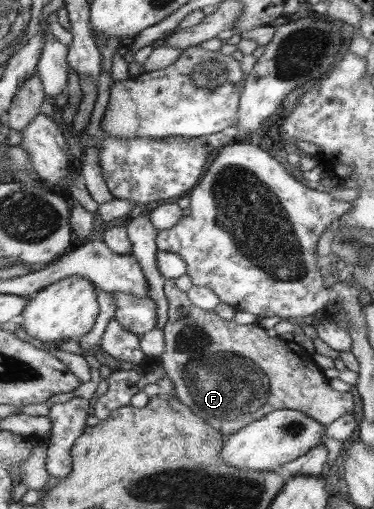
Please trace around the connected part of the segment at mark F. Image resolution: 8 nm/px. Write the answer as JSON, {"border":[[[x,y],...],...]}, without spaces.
{"border":[[[165,278],[168,322],[163,328],[165,351],[160,361],[176,390],[177,400],[227,436],[277,409],[297,409],[325,426],[353,413],[355,398],[329,386],[311,353],[297,346],[297,362],[287,360],[294,341],[271,337],[256,324],[223,320],[214,310],[193,306],[186,292]]]}

